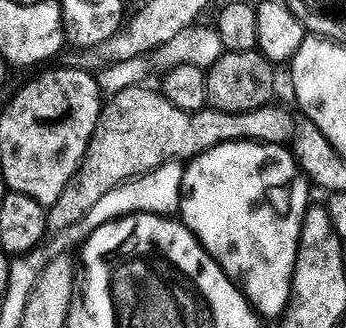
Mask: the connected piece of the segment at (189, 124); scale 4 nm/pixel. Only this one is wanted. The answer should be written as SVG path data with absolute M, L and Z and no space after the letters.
M140 84L128 87L126 90L116 91L110 97L113 99L110 102L108 99L104 103L81 166L70 179L65 191L59 196L59 200L55 200L55 204L48 207L48 229L50 231L69 230L72 226L80 227L87 212L91 212L91 208L95 208L95 204L99 204L99 200L103 200L107 192L111 192L116 186L121 186L125 182L140 178L143 174L150 174L152 170L159 169L166 162L192 160L228 142L263 142L267 146L282 146L290 139L291 120L283 111L276 110L276 105L270 104L261 110L252 110L242 114L232 114L212 108L204 108L195 112L183 111L165 97L160 89L148 90L147 87L148 85Z

